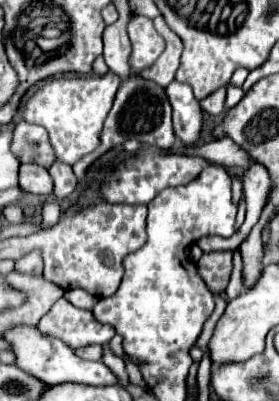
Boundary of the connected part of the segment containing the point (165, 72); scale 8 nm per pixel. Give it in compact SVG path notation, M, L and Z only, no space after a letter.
M157 17L154 26L159 35L165 39L165 51L159 55L159 59L155 61L155 65L139 71L139 77L155 81L157 85L167 87L173 79L175 79L175 71L179 67L179 57L183 51L183 43L181 39L167 27L167 23L163 21L163 17Z

